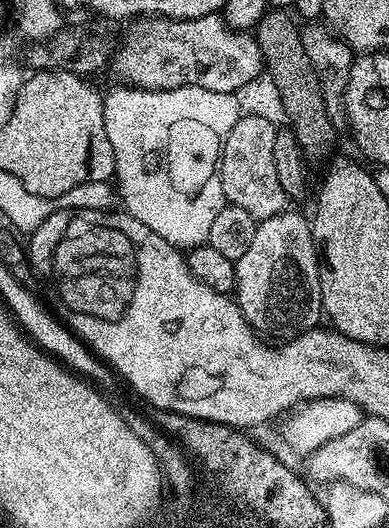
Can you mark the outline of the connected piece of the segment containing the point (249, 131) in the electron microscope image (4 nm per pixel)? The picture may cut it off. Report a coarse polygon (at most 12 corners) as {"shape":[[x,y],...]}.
{"shape":[[238,115],[221,145],[228,203],[259,222],[286,211],[278,125]]}

